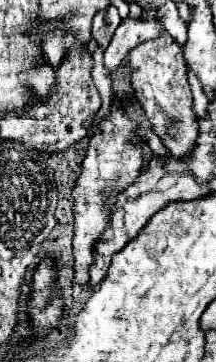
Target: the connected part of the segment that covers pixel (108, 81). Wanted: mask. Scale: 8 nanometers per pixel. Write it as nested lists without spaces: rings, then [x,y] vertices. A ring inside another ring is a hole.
[[[97,47],[93,51],[95,55],[95,67],[93,67],[93,81],[95,81],[95,87],[99,89],[101,97],[103,97],[103,105],[99,109],[99,113],[95,115],[95,121],[93,121],[93,131],[97,133],[99,131],[99,121],[103,121],[103,117],[107,117],[107,109],[109,109],[109,103],[113,99],[113,75],[109,69],[105,69],[105,63],[103,63],[103,49]]]

